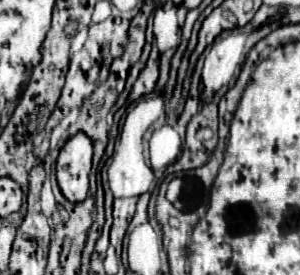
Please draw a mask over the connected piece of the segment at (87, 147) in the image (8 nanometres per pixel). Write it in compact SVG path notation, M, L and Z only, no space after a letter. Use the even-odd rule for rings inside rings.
M83 134L71 136L57 158L57 182L69 202L83 202L89 194L93 142Z

